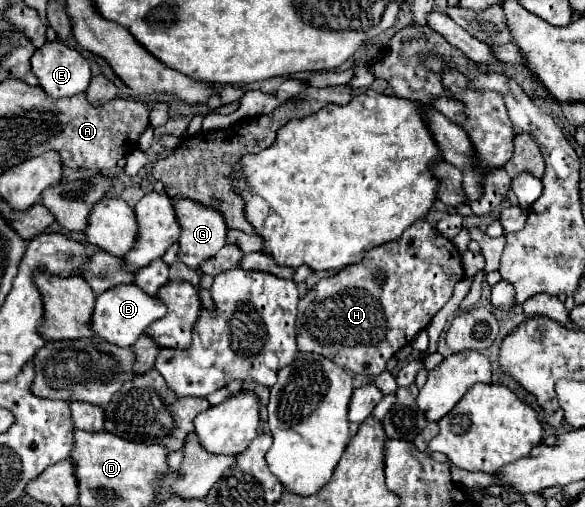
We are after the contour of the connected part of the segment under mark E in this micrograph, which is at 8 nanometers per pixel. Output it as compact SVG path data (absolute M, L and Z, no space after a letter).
M60 40L46 42L34 52L32 72L52 98L72 98L86 92L92 78L86 58Z

